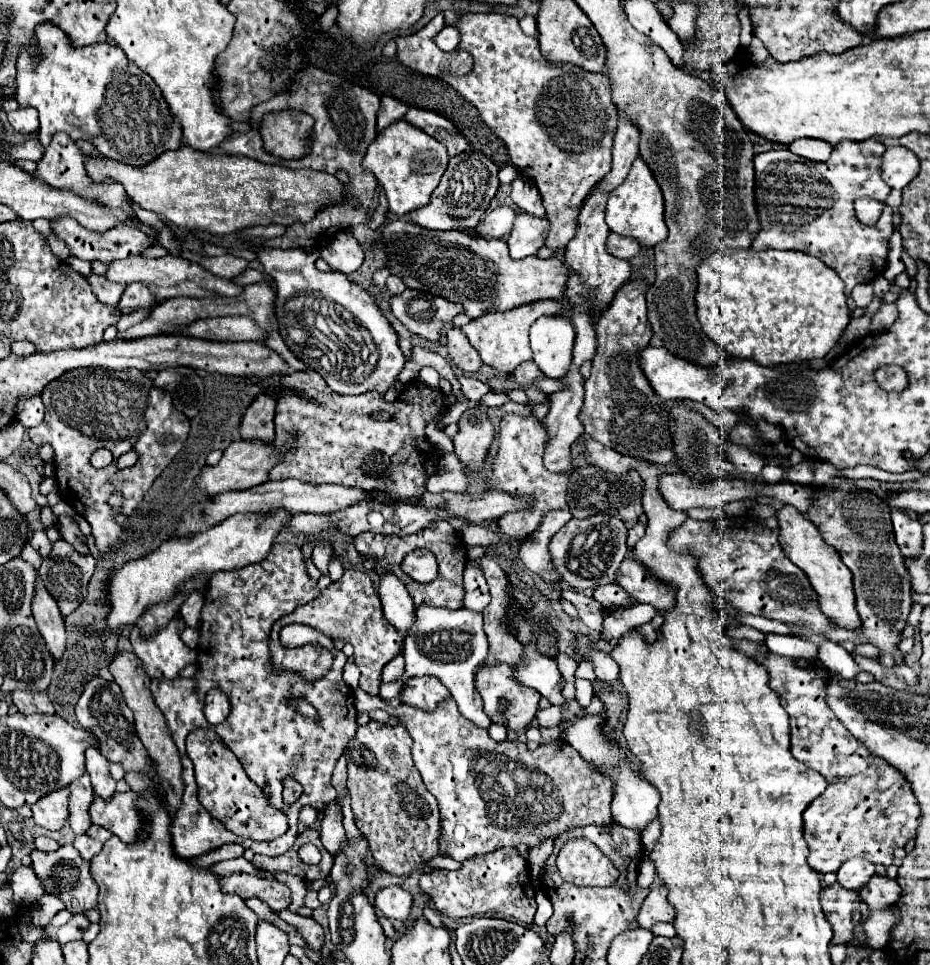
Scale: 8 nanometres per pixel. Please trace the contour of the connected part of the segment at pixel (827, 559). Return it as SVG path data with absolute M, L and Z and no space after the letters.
M784 505L778 513L776 513L778 525L780 525L780 545L786 553L786 557L798 565L810 579L810 583L814 585L818 599L820 599L820 609L834 619L834 623L838 623L844 629L856 629L860 627L860 617L856 611L856 599L854 599L854 591L852 591L852 573L850 569L842 563L838 551L834 551L834 547L830 547L822 535L818 535L818 529L792 505Z

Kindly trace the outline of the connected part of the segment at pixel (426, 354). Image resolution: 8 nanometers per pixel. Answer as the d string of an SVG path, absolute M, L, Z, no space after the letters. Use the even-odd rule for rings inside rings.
M412 347L412 353L410 353L410 357L406 359L406 363L404 363L404 371L402 371L402 375L400 375L400 379L402 379L402 383L408 383L408 381L414 381L416 377L418 377L418 371L422 369L422 367L434 367L444 379L448 379L450 383L452 383L452 379L456 379L454 377L454 371L452 371L452 367L448 365L448 361L442 357L442 355L438 355L438 353L432 353L432 351L428 351L428 349L424 349L424 347Z

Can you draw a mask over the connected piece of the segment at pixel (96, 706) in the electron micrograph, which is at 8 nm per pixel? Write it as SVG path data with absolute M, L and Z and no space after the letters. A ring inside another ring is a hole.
M94 677L90 683L86 683L84 693L80 701L76 703L76 719L86 731L96 735L96 739L100 741L100 751L106 755L110 763L116 763L116 761L122 763L124 771L148 771L150 769L148 751L144 751L144 745L134 731L132 711L126 705L122 691L116 683L108 683L102 677Z

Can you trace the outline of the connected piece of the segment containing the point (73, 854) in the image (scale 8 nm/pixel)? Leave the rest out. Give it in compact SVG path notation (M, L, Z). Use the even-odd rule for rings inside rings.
M62 845L54 853L44 853L34 849L30 853L32 857L32 867L38 875L38 879L44 885L44 891L50 895L56 895L62 899L66 909L70 913L82 913L86 909L94 909L98 903L98 885L94 883L90 875L90 861L82 859L80 853L74 849L74 845Z

